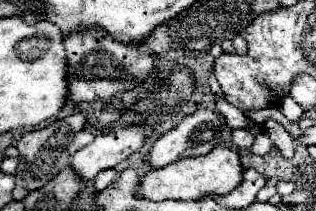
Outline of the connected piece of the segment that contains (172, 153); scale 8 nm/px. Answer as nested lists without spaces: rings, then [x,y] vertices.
[[[206,108],[186,116],[178,128],[160,136],[148,152],[148,164],[152,168],[168,166],[170,162],[204,156],[216,148],[222,140],[222,120]]]

